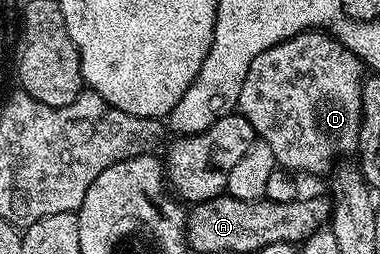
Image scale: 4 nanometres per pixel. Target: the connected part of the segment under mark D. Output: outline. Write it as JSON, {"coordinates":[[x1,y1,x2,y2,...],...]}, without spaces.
{"coordinates":[[320,30,300,32,290,40,271,46,271,50,263,50,263,54,251,62,247,78,243,78,243,90,239,90,237,108,240,115,251,122,254,133,271,146,271,154,275,154,282,169,328,173,338,161,348,157,345,156,348,152,349,155,356,153,361,125,362,79,361,59,338,40]]}

